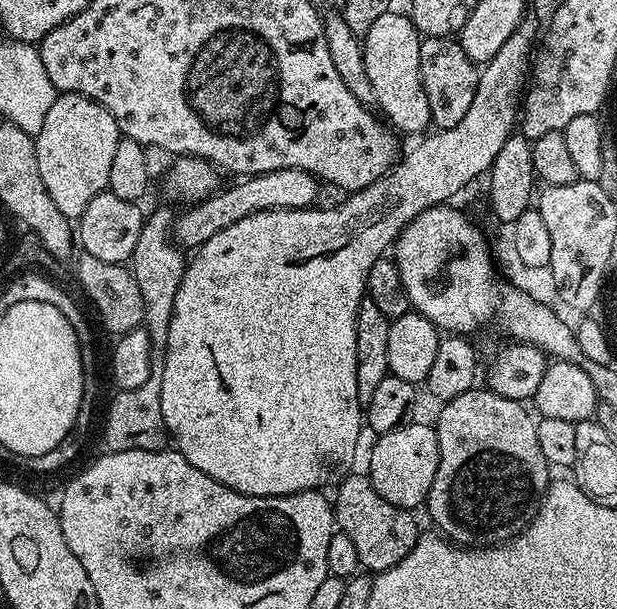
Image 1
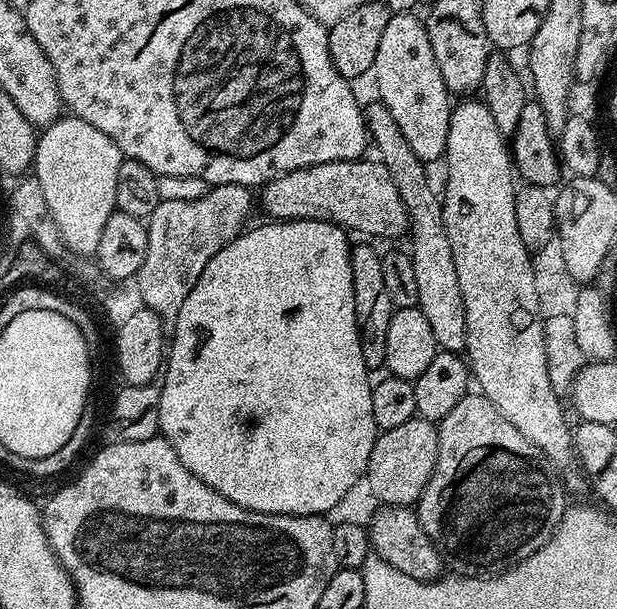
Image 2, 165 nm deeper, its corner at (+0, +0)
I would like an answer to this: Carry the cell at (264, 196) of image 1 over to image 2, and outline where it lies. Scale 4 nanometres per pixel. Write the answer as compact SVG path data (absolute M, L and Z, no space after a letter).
M361 158L359 160L335 160L334 162L326 162L325 164L315 164L309 168L299 168L293 172L282 172L279 176L268 181L263 185L258 192L258 204L264 207L265 217L271 218L273 221L279 222L282 220L325 220L331 224L338 224L345 229L351 230L353 233L361 232L361 237L372 238L368 236L400 236L405 235L408 232L408 214L406 212L406 206L402 202L402 194L398 194L398 186L394 186L394 178L390 178L390 170L386 170L386 166L380 163L379 159Z

